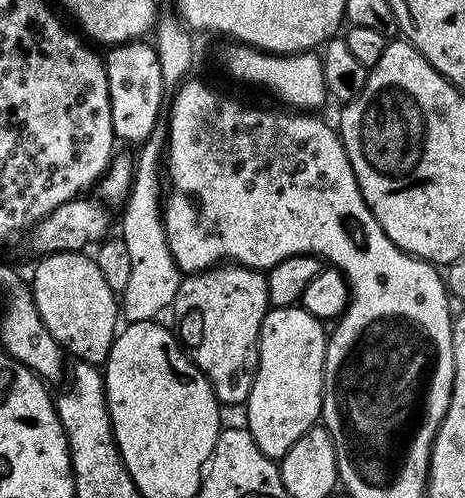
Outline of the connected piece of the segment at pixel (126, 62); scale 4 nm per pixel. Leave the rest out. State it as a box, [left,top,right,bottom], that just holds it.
[104,41,167,145]

